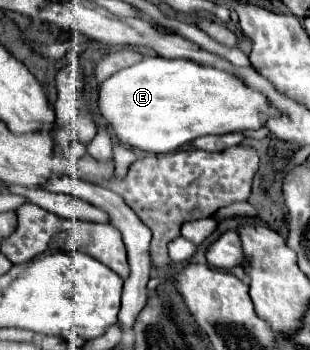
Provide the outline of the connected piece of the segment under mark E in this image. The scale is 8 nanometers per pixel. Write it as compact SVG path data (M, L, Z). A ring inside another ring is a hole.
M147 57L131 67L125 67L101 83L99 91L99 109L119 143L149 151L149 153L171 153L185 143L191 143L203 135L225 135L241 131L257 131L265 125L269 117L277 117L279 111L271 101L251 89L241 77L217 69L213 65L201 65L189 59L165 59L165 57Z

